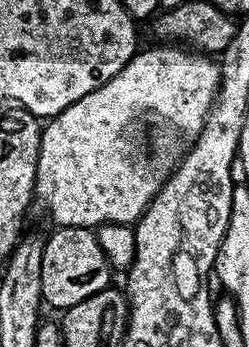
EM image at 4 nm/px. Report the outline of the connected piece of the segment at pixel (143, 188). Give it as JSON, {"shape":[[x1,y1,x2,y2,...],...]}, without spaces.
{"shape":[[156,45,160,47,148,47,137,50,132,60,118,72,106,85,94,89,94,93,86,93,82,101,74,101,62,113,51,116,43,124,40,132,40,152,36,162,36,189,34,192,37,200,44,202,48,215,53,219,56,227,91,227,93,229,102,226,104,223,127,223,135,224,137,219,150,205,150,201,160,192,161,185,168,180,168,176,174,170,173,160,168,160,168,155,179,156,185,145,195,143,198,133,204,127,206,117,210,113,212,103,216,99,216,90,220,88,220,63,215,58,204,53,197,53,184,45]]}

